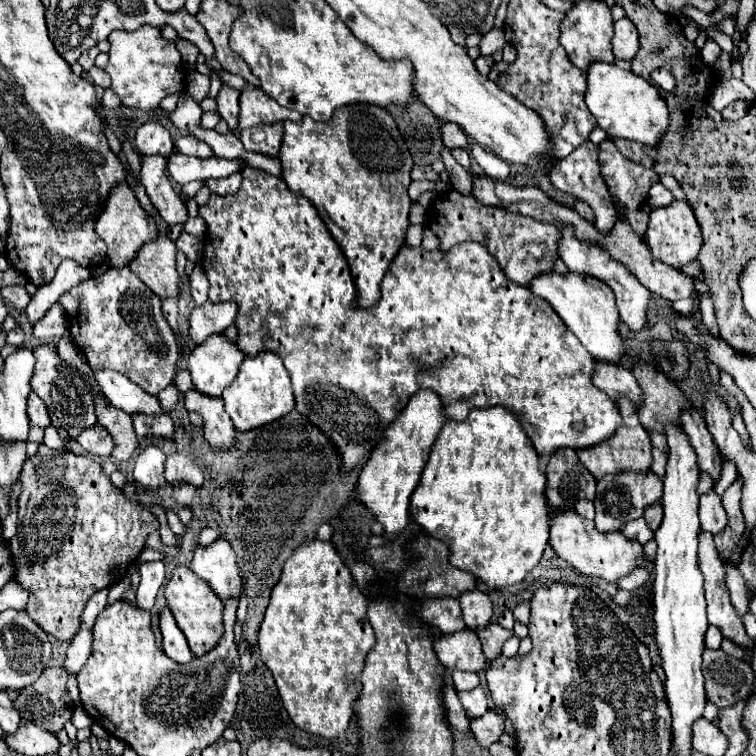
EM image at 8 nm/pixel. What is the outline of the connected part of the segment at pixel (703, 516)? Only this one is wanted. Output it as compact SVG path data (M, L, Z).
M714 490L700 496L700 526L702 526L702 530L716 534L716 532L722 532L726 524L728 524L728 514L724 512L722 498Z

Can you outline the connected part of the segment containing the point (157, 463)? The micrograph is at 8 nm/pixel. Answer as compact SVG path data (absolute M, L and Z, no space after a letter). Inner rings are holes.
M156 446L142 450L136 458L134 482L152 492L166 488L168 482L164 478L164 460L166 460L166 456Z

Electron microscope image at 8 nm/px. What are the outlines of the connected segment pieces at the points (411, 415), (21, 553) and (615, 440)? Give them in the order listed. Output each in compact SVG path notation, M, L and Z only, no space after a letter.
M428 390L416 392L412 400L408 400L404 412L400 412L400 416L396 418L396 424L392 424L392 428L384 432L384 440L380 440L380 444L372 450L370 460L360 472L356 484L358 498L364 500L378 522L384 524L384 532L388 538L400 534L408 524L410 496L420 480L420 472L428 460L428 452L444 424L446 420L440 412L440 396Z
M40 446L38 454L28 458L20 474L22 492L18 498L18 532L10 540L10 552L16 568L16 582L30 592L28 616L58 640L70 640L80 626L80 612L88 598L120 582L146 546L148 534L158 528L158 520L146 508L130 502L102 474L102 464L90 456L76 456L68 450Z
M622 396L616 406L620 408L620 414L624 418L624 426L608 440L604 440L602 444L596 444L592 448L584 448L584 450L578 450L578 458L580 462L592 472L592 476L596 480L604 478L606 474L616 474L616 472L628 472L628 470L634 470L634 472L640 472L640 474L646 474L650 472L650 464L652 464L652 444L650 444L650 436L648 432L644 430L644 426L640 424L638 416L636 416L636 406L626 398Z

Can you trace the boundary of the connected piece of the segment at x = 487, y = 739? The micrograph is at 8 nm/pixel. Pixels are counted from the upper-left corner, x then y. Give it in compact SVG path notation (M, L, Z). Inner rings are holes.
M488 710L484 716L470 720L470 728L482 748L488 748L504 732L504 718L496 710Z

